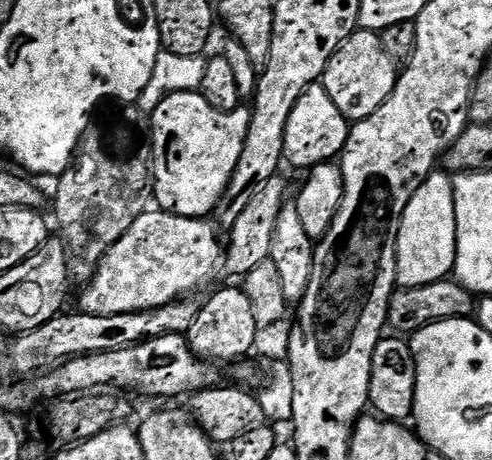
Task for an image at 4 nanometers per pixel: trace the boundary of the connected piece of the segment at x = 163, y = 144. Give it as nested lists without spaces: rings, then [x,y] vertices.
[[[175,92],[167,95],[151,116],[153,131],[153,180],[151,194],[156,205],[169,214],[208,219],[224,196],[243,154],[244,141],[251,127],[251,110],[242,104],[235,110],[220,110],[200,92]]]

